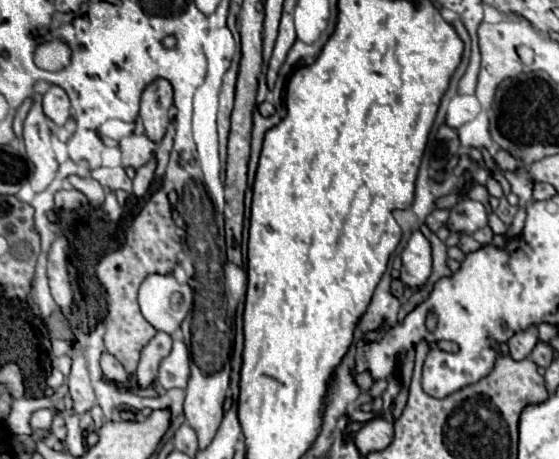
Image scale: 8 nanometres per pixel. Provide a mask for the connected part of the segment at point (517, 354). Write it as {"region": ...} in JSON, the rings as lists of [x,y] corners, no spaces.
{"region":[[[530,328],[526,332],[518,332],[508,340],[510,346],[510,358],[512,360],[524,360],[530,356],[534,346],[538,344],[538,330]]]}

